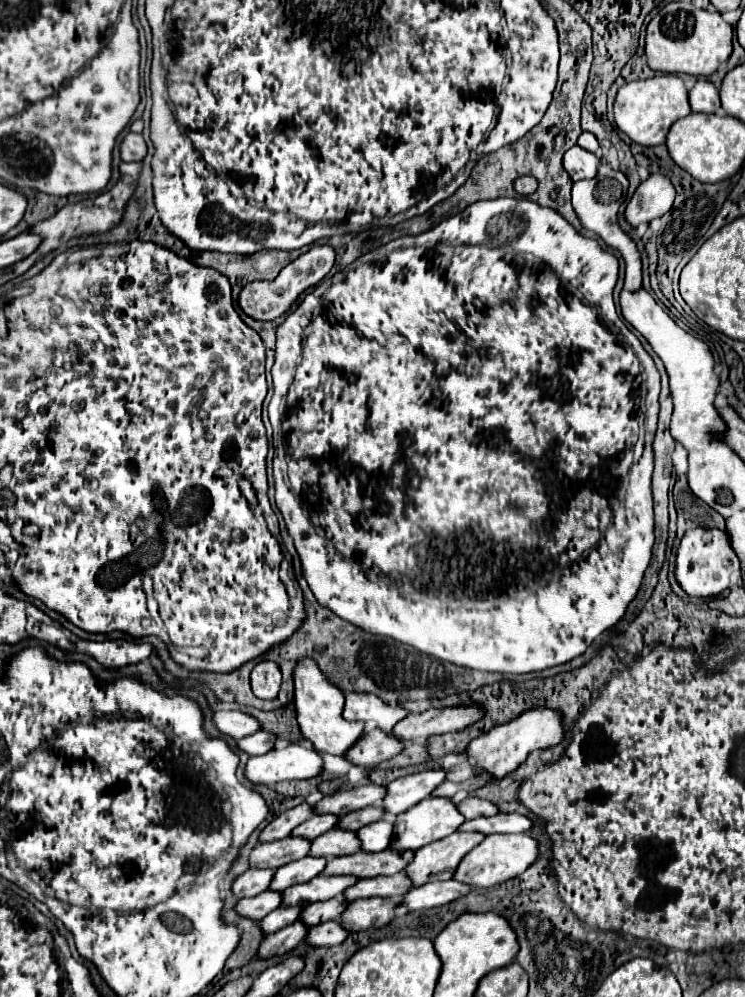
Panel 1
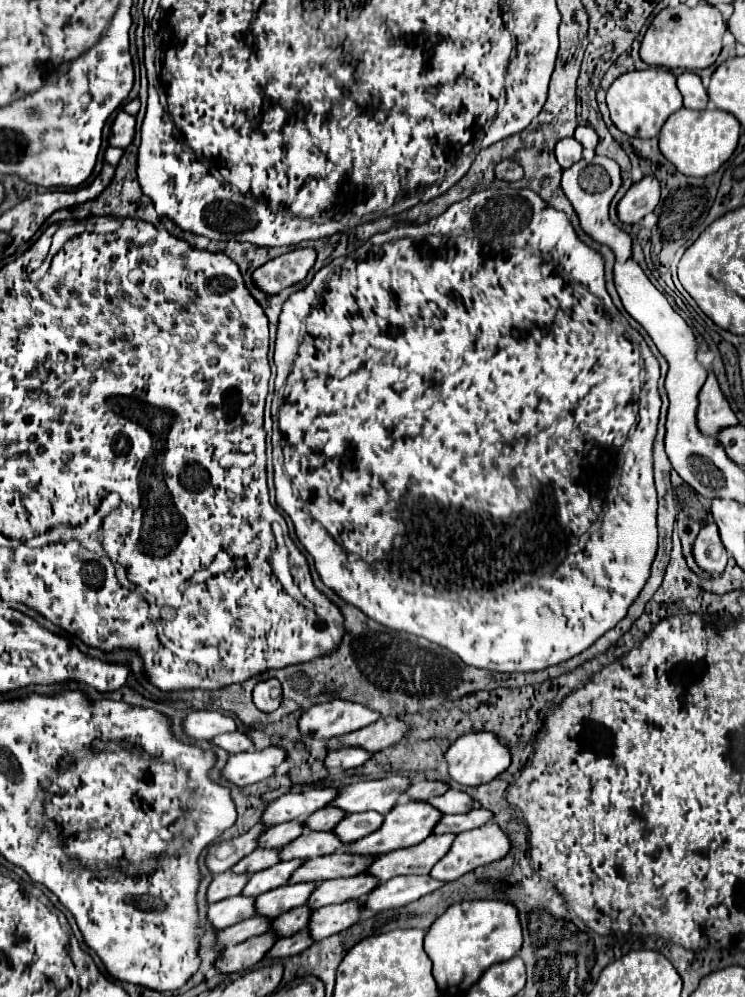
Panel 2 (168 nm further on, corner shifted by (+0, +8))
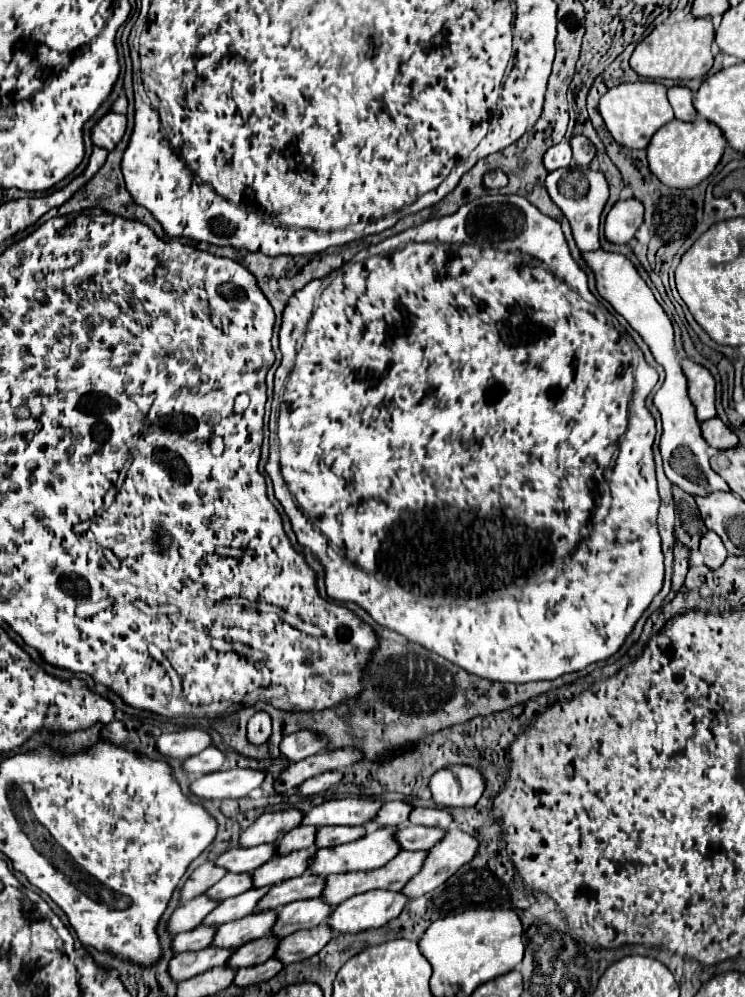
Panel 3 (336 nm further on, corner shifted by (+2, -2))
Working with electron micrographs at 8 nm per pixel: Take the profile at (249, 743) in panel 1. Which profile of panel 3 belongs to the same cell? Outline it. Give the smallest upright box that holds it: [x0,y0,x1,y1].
[184,745,228,777]

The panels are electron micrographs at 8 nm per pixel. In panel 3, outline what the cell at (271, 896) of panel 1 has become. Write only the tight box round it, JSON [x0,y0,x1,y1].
[174,923,216,953]

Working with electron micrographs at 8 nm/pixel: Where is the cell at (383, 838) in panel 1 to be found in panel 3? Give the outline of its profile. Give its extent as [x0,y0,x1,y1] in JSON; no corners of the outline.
[316,825,366,847]

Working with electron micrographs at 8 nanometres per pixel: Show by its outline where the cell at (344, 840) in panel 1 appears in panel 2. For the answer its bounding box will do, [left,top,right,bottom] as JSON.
[278,831,342,861]

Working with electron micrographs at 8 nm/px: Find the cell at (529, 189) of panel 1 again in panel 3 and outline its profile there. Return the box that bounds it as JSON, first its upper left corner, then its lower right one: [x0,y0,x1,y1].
[484,171,508,189]

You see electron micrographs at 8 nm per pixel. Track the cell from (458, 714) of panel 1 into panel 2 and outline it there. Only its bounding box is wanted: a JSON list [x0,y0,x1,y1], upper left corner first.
[326,715,410,753]

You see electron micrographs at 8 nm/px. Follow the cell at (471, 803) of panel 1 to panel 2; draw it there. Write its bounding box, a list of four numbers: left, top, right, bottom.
[426,789,480,815]

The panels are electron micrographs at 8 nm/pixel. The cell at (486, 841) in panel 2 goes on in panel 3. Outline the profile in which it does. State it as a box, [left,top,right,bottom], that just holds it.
[402,823,480,899]

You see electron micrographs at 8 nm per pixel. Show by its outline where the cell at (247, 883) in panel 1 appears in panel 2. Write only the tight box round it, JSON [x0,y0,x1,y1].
[206,871,250,903]

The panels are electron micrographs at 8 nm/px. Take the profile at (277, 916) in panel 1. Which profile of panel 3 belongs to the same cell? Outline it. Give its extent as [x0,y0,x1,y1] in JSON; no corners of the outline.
[170,947,236,981]

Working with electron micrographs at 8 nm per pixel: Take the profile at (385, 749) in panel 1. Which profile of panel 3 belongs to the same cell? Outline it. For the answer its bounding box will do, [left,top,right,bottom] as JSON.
[300,771,344,795]

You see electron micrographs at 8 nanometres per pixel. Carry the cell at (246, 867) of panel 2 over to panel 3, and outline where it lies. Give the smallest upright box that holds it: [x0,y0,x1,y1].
[206,873,252,901]

